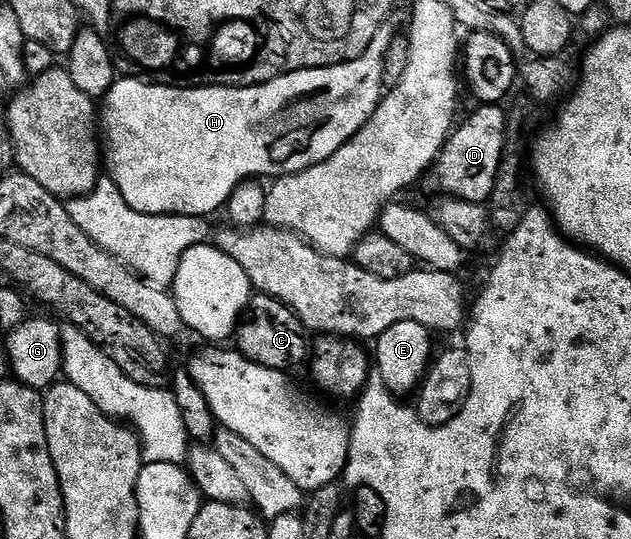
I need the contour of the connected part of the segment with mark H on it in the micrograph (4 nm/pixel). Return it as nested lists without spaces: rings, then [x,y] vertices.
[[[387,24],[378,30],[378,37],[365,43],[366,51],[359,58],[344,60],[335,66],[321,66],[311,70],[297,70],[291,74],[280,76],[271,82],[259,86],[192,86],[182,84],[159,84],[157,81],[141,82],[138,78],[119,77],[114,87],[106,93],[100,102],[100,134],[104,139],[104,170],[108,178],[116,184],[120,195],[124,196],[131,208],[145,214],[193,214],[195,216],[211,216],[223,209],[234,189],[242,182],[251,180],[273,180],[283,178],[286,174],[304,172],[324,160],[328,160],[343,144],[376,112],[384,97],[384,64],[386,53],[396,37],[393,25]]]

